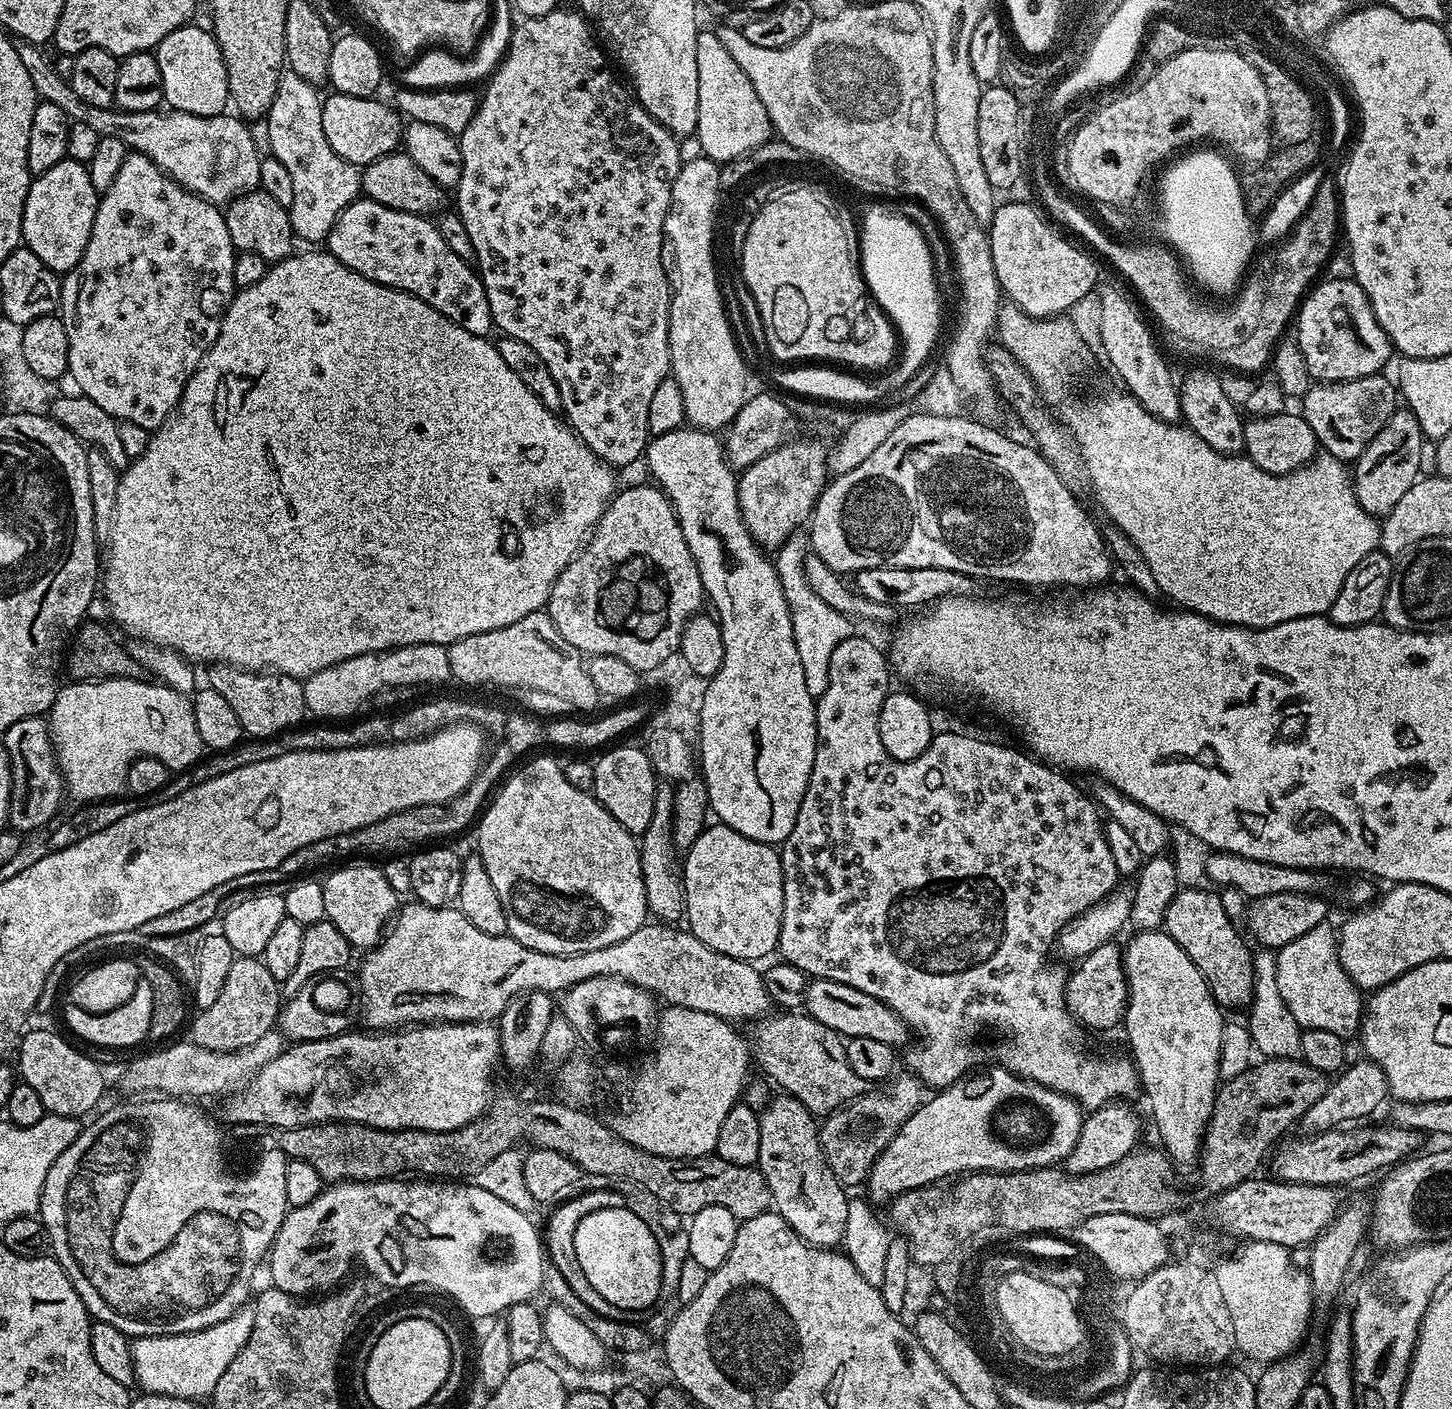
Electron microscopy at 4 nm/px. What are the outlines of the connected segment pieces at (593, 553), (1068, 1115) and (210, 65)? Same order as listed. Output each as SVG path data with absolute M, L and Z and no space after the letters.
M647 483L636 484L633 488L621 487L618 494L613 496L608 503L608 509L602 514L602 518L596 523L596 527L592 529L590 539L554 582L552 593L546 605L548 617L552 619L554 626L558 626L558 634L562 634L562 638L566 638L566 642L570 642L570 646L574 646L580 653L587 654L589 657L613 655L614 658L620 658L629 663L634 670L641 674L655 673L661 667L659 664L664 664L671 656L677 655L682 630L688 625L690 617L697 615L703 609L700 607L706 604L706 593L702 586L702 578L696 569L696 560L690 554L690 546L686 546L686 538L682 538L680 519L676 517L676 511L672 509L672 503L668 501L668 497L664 495L663 491L655 483Z
M993 1066L985 1072L974 1072L949 1088L937 1091L933 1100L925 1099L898 1134L894 1134L868 1171L866 1189L873 1201L891 1201L893 1196L900 1196L911 1188L926 1188L944 1182L947 1176L973 1172L1025 1172L1031 1168L1051 1168L1067 1161L1085 1122L1080 1105L1071 1096L1033 1080L1023 1080L1008 1068Z
M189 22L184 27L174 30L174 34L166 34L162 42L154 50L159 73L162 78L163 103L174 111L185 111L196 115L218 115L229 107L228 75L222 62L222 50L215 36L207 27L195 28L195 23Z

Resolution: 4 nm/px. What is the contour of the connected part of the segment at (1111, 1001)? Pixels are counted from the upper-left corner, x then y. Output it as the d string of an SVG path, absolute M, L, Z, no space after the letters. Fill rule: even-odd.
M1119 943L1098 946L1071 969L1064 997L1068 1012L1085 1029L1112 1028L1121 1023L1128 1008L1128 979L1124 973L1124 954Z

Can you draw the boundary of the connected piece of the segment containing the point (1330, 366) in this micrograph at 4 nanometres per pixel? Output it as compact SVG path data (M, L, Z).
M1355 279L1328 280L1325 284L1317 283L1305 295L1294 320L1294 339L1299 342L1302 354L1306 358L1306 366L1310 370L1313 381L1333 384L1339 380L1366 378L1385 371L1388 359L1394 356L1394 349L1386 330L1378 326L1378 318L1374 318L1374 310Z

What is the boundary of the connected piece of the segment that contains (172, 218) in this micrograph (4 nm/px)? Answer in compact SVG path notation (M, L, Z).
M129 151L119 167L114 182L99 197L96 206L94 226L90 230L90 242L82 254L80 264L63 273L60 282L60 307L58 315L66 326L68 339L67 375L77 384L79 391L86 398L98 402L106 414L118 422L135 422L149 430L159 430L168 423L170 417L179 409L180 399L184 397L184 387L189 378L195 374L202 358L211 348L220 333L220 323L224 320L224 311L228 308L237 291L234 282L234 266L237 258L236 247L232 244L230 230L226 230L224 212L217 205L183 188L178 181L172 180L163 170L140 152Z

